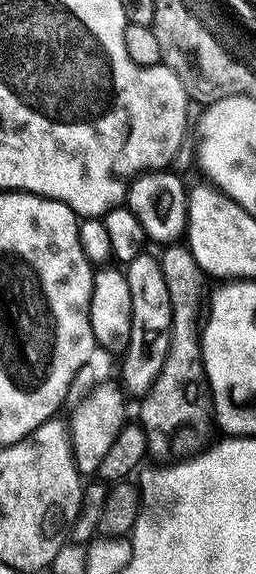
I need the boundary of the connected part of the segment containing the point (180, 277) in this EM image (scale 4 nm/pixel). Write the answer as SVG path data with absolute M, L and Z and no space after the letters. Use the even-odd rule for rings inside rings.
M167 245L158 256L165 285L169 285L169 301L173 305L171 344L161 373L155 384L142 396L138 422L147 438L150 458L159 461L182 461L199 454L208 446L213 431L213 407L206 398L198 399L199 383L204 382L203 352L201 350L201 312L205 307L205 276L193 253L185 245Z

